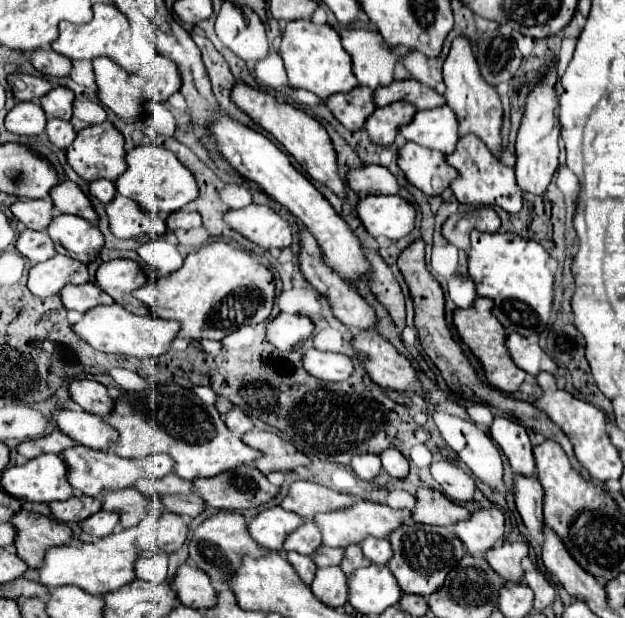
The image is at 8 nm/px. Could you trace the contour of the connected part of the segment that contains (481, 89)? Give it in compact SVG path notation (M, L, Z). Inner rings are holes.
M457 36L451 44L449 56L443 64L443 78L445 78L445 100L447 104L453 108L453 112L457 114L457 122L459 122L459 136L465 134L475 134L479 136L493 154L501 152L501 118L503 118L503 110L501 110L501 100L499 94L495 92L493 86L489 86L479 72L477 66L477 58L471 50L471 40L467 36Z

